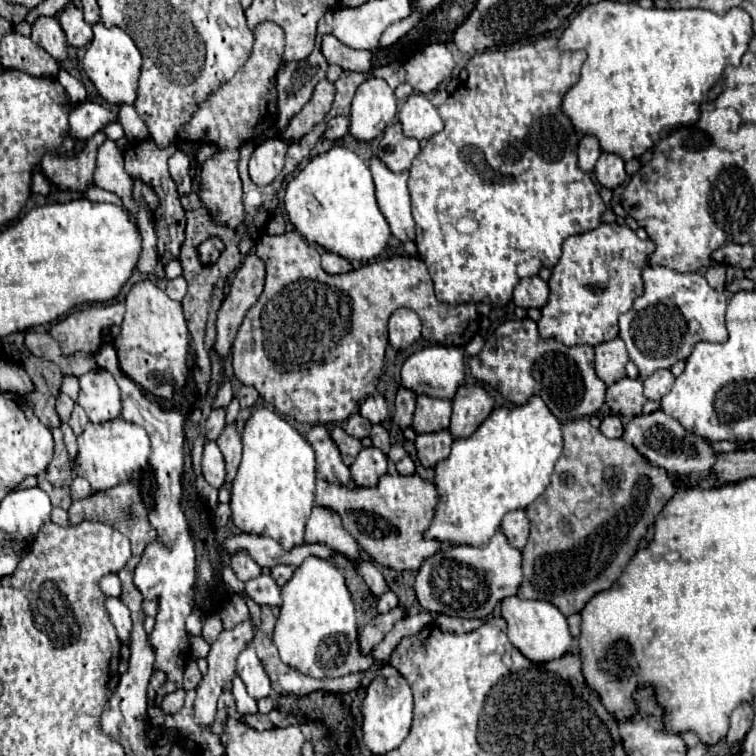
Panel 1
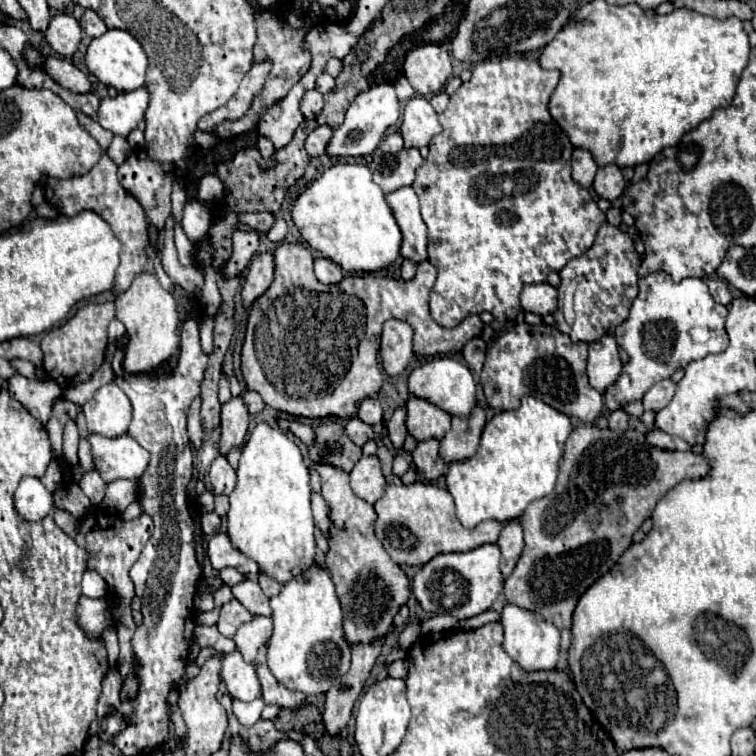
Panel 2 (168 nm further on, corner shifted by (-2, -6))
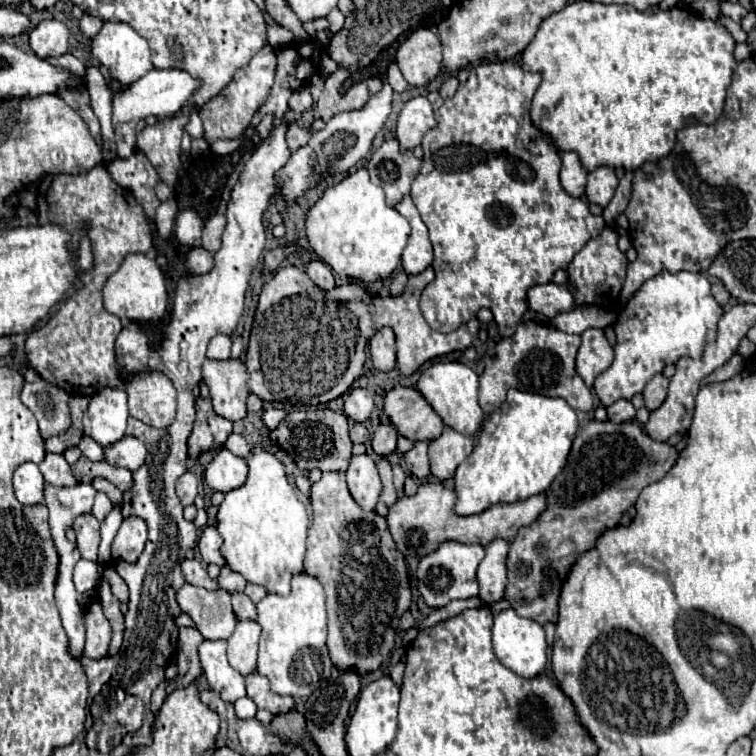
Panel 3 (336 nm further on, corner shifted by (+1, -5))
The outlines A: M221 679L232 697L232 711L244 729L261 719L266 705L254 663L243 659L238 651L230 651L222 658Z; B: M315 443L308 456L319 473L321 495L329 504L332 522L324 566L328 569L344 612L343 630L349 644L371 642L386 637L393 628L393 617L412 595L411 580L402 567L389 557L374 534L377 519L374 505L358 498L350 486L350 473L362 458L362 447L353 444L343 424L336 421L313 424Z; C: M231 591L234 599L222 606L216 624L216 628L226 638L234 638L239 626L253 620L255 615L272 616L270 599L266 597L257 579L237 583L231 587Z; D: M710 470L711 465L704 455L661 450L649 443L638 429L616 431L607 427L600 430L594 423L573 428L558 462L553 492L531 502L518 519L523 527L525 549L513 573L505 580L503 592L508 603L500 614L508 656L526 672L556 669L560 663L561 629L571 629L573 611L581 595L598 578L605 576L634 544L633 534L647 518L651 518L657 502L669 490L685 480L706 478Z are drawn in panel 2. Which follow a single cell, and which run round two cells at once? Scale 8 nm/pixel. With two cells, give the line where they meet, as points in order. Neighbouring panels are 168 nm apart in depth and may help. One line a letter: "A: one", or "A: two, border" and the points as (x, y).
A: two, border (261, 697), (256, 697), (250, 701), (242, 701), (237, 697), (233, 699)
B: two, border (314, 463), (316, 461), (326, 462), (349, 473)
C: two, border (234, 599), (244, 606), (254, 615)
D: two, border (508, 603), (536, 611), (546, 621), (550, 621), (560, 629)

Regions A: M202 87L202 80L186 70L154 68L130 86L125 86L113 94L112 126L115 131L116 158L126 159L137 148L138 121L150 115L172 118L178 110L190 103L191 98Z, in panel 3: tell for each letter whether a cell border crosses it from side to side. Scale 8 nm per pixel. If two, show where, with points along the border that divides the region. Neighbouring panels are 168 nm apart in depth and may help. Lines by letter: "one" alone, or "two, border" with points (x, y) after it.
A: one

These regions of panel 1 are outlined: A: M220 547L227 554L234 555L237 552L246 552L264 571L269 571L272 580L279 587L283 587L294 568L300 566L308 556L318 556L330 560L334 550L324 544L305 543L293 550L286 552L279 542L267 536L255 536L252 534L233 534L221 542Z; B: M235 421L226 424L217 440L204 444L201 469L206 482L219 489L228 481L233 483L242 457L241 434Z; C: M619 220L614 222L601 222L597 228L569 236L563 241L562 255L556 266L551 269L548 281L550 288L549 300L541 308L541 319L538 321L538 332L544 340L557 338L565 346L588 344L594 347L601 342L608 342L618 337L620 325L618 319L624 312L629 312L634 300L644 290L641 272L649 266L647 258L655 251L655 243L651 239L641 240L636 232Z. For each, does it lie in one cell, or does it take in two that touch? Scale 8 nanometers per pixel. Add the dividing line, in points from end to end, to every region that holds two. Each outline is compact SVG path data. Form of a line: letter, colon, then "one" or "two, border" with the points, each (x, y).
A: two, border (294, 567), (288, 564), (278, 564), (268, 570)
B: two, border (214, 440), (223, 456), (226, 480)
C: one

